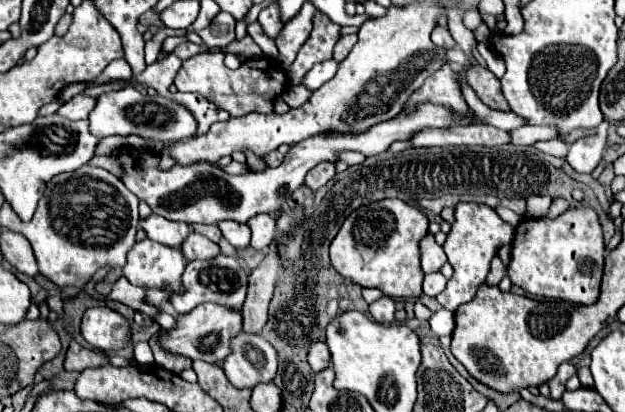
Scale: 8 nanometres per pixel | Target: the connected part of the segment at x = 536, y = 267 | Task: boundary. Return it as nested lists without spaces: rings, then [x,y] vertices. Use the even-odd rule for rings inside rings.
[[[581,206],[569,208],[557,218],[521,220],[515,226],[507,274],[515,286],[533,296],[545,296],[573,304],[593,304],[599,298],[603,260],[605,244],[599,218],[593,208]]]

